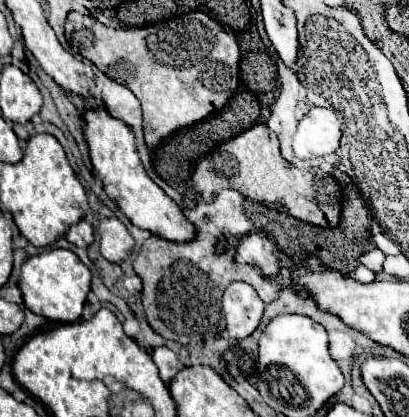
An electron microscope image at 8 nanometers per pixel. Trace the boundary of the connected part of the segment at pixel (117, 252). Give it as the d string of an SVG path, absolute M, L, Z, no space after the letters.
M118 218L102 220L98 226L98 234L100 234L100 254L108 262L120 264L132 254L134 240Z

